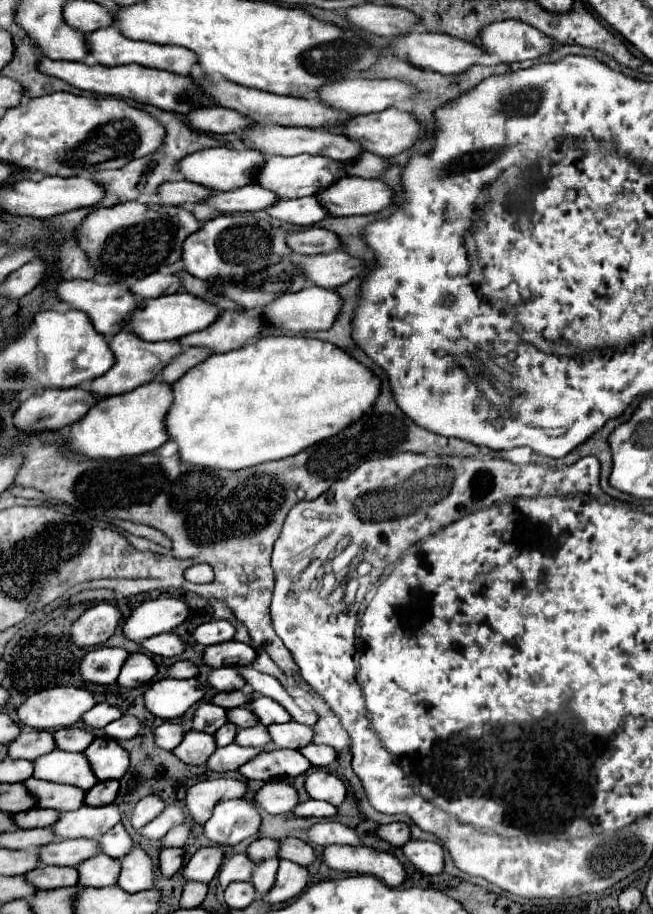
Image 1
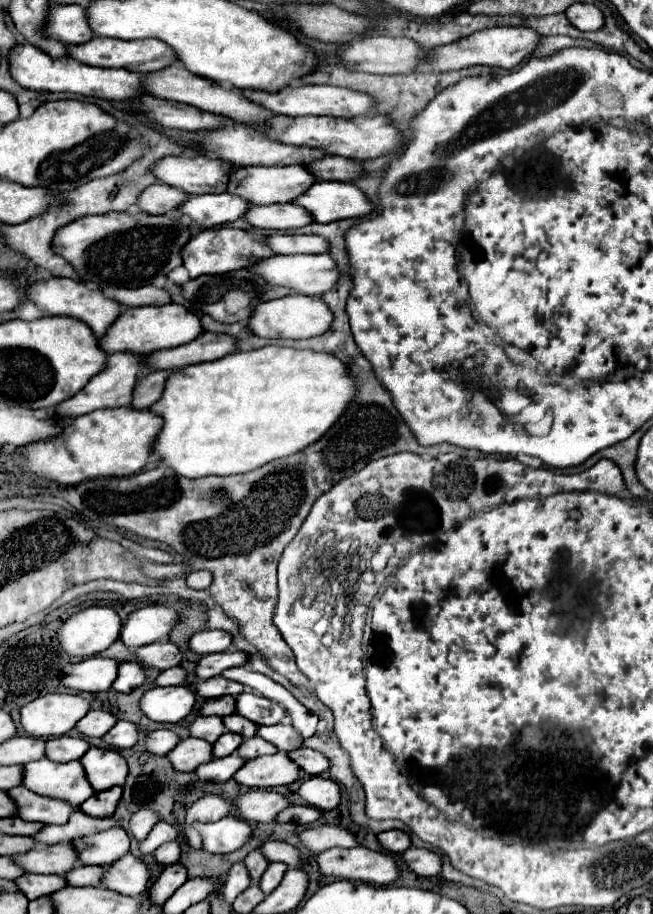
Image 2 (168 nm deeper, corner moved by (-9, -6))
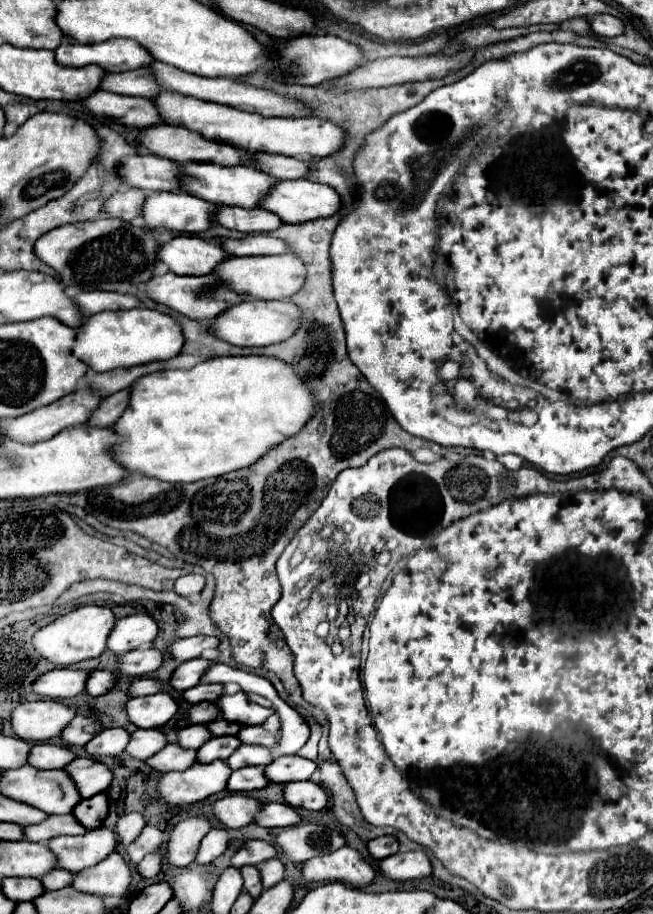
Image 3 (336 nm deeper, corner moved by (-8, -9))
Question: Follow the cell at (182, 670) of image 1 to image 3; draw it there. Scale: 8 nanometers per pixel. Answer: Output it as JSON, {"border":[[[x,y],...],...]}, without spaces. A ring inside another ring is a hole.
{"border":[[[136,679],[130,687],[128,687],[128,695],[130,697],[144,697],[144,695],[154,695],[160,691],[160,683],[156,679]]]}

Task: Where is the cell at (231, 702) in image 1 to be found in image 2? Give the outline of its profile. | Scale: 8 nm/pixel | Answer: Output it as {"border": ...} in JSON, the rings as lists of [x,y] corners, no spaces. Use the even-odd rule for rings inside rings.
{"border":[[[221,696],[221,698],[211,698],[203,704],[201,714],[203,716],[229,716],[235,712],[235,698],[233,696]]]}

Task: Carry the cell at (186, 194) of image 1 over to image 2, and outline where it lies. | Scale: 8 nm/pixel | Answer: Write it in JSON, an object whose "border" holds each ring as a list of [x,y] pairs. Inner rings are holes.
{"border":[[[153,184],[149,188],[145,188],[145,192],[141,194],[141,200],[137,202],[141,206],[143,212],[151,212],[151,214],[167,214],[177,210],[183,202],[185,202],[187,194],[181,192],[179,188],[167,186],[167,184]]]}

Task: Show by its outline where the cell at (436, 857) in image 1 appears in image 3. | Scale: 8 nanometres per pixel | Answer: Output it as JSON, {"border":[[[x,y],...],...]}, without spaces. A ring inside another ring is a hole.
{"border":[[[408,851],[382,859],[380,871],[384,877],[392,881],[408,881],[408,879],[428,877],[432,873],[432,867],[424,851]]]}

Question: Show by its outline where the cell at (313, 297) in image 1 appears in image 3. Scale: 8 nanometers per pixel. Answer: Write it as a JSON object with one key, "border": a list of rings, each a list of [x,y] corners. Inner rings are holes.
{"border":[[[250,299],[222,311],[216,319],[208,323],[208,331],[230,345],[264,347],[264,345],[272,345],[272,343],[280,343],[282,339],[288,339],[288,335],[296,331],[296,323],[300,323],[300,311],[296,311],[294,303]]]}

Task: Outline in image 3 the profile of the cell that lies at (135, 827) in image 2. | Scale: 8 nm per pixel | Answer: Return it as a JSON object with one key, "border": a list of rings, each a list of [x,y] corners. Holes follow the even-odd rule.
{"border":[[[128,813],[118,819],[114,833],[122,845],[128,845],[132,839],[136,839],[136,835],[142,831],[144,825],[146,825],[146,821],[140,813]]]}

